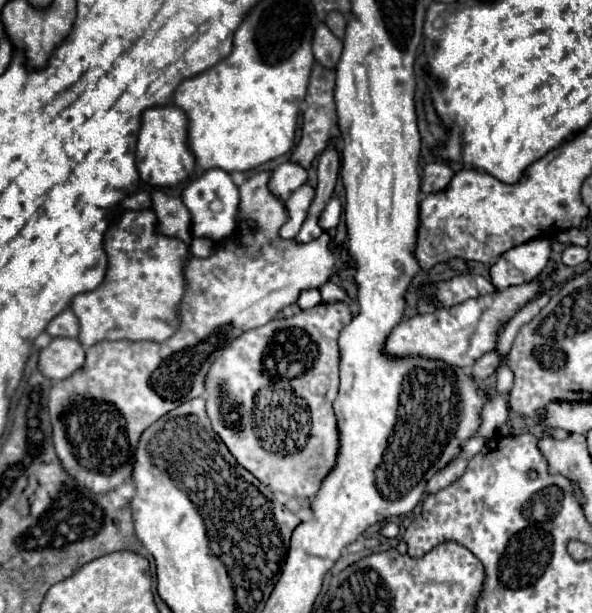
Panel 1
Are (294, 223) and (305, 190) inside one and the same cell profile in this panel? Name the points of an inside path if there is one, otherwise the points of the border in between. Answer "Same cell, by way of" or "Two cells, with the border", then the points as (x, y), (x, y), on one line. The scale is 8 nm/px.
Same cell, by way of (295, 214)

